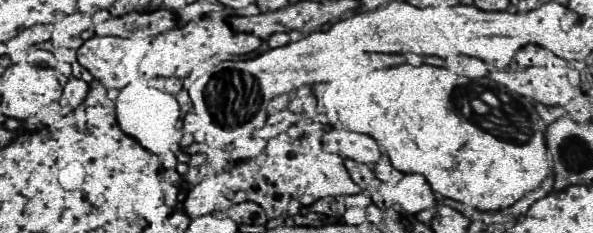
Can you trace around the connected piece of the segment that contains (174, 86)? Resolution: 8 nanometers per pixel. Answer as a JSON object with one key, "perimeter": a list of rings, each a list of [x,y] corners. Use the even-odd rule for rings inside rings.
{"perimeter":[[[174,77],[152,79],[150,85],[156,87],[156,89],[162,89],[162,91],[166,91],[166,93],[172,93],[172,95],[178,95],[178,93],[182,91],[182,81],[180,81],[180,79],[174,79]]]}

